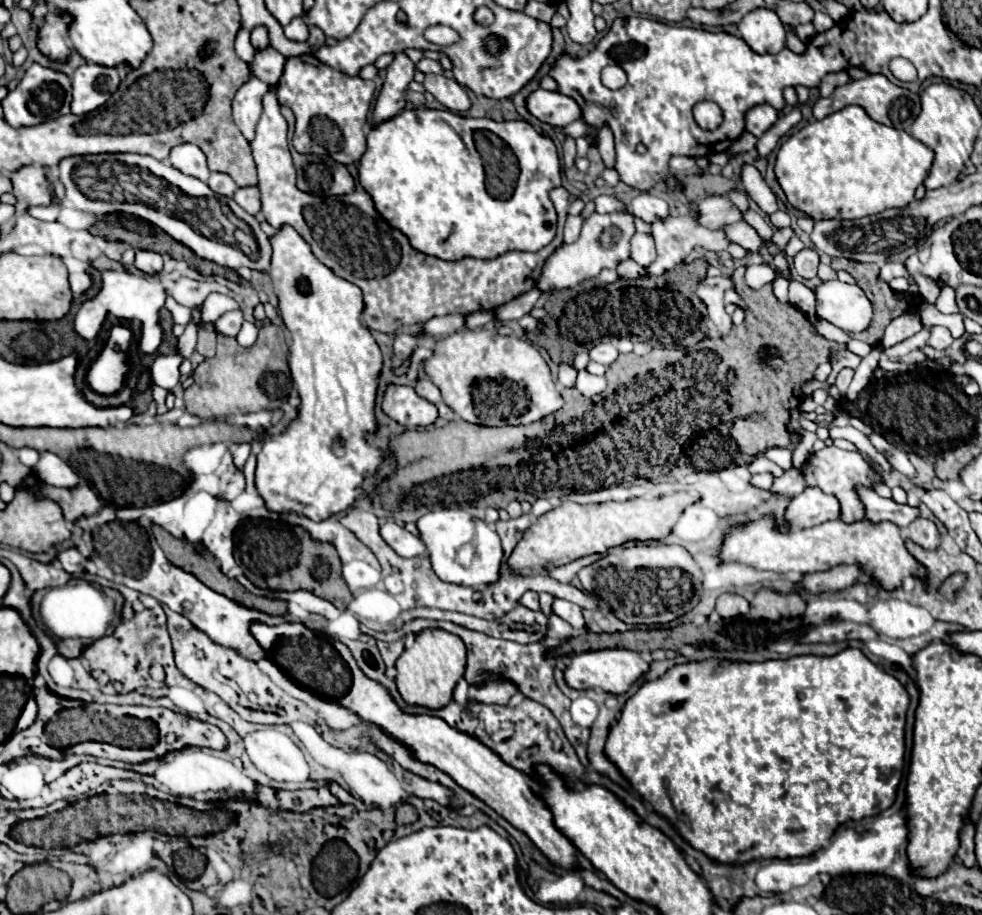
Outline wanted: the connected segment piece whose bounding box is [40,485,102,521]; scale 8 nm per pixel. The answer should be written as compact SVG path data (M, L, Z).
M78 485L76 489L42 489L40 497L56 499L64 511L66 521L76 521L84 515L96 515L102 507L100 497L88 485Z

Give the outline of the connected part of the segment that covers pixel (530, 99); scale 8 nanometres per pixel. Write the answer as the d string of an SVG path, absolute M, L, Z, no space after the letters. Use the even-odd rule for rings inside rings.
M544 89L532 91L526 97L526 109L538 121L544 121L552 127L562 127L582 117L576 101L558 91L544 91Z

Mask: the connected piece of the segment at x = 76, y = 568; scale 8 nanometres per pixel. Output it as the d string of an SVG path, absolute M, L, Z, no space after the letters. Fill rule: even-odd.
M66 549L58 557L58 563L62 565L62 569L68 571L70 575L82 575L84 573L84 561L86 561L86 557L82 557L82 553L78 549Z

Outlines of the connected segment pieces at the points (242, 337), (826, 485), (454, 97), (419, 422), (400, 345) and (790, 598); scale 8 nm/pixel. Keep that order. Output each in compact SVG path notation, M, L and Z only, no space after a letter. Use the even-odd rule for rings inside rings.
M242 323L242 329L240 329L240 333L236 335L236 341L238 341L242 347L246 347L246 345L250 347L250 345L254 343L256 335L258 335L258 329L256 329L254 323Z
M824 447L822 451L816 451L810 457L810 463L806 467L808 475L812 479L812 485L824 489L826 493L834 493L834 497L840 501L840 519L844 523L856 523L864 519L864 505L856 493L856 487L872 487L874 483L884 483L884 479L872 471L872 467L864 461L864 457L858 451L844 451L838 447Z
M428 73L424 79L424 89L436 97L446 109L450 111L468 111L472 107L472 101L466 93L466 89L456 79L446 79L444 75Z
M388 385L382 397L382 411L406 427L428 427L438 419L436 405L422 399L408 385Z
M398 333L398 335L394 337L394 353L396 353L396 357L398 357L400 361L406 361L406 359L414 353L416 347L418 347L418 341L416 341L416 337L412 337L412 335Z
M760 589L754 599L750 601L750 617L752 619L766 619L766 621L780 621L788 617L800 617L806 609L804 599L794 591L790 595L776 593L772 589Z

